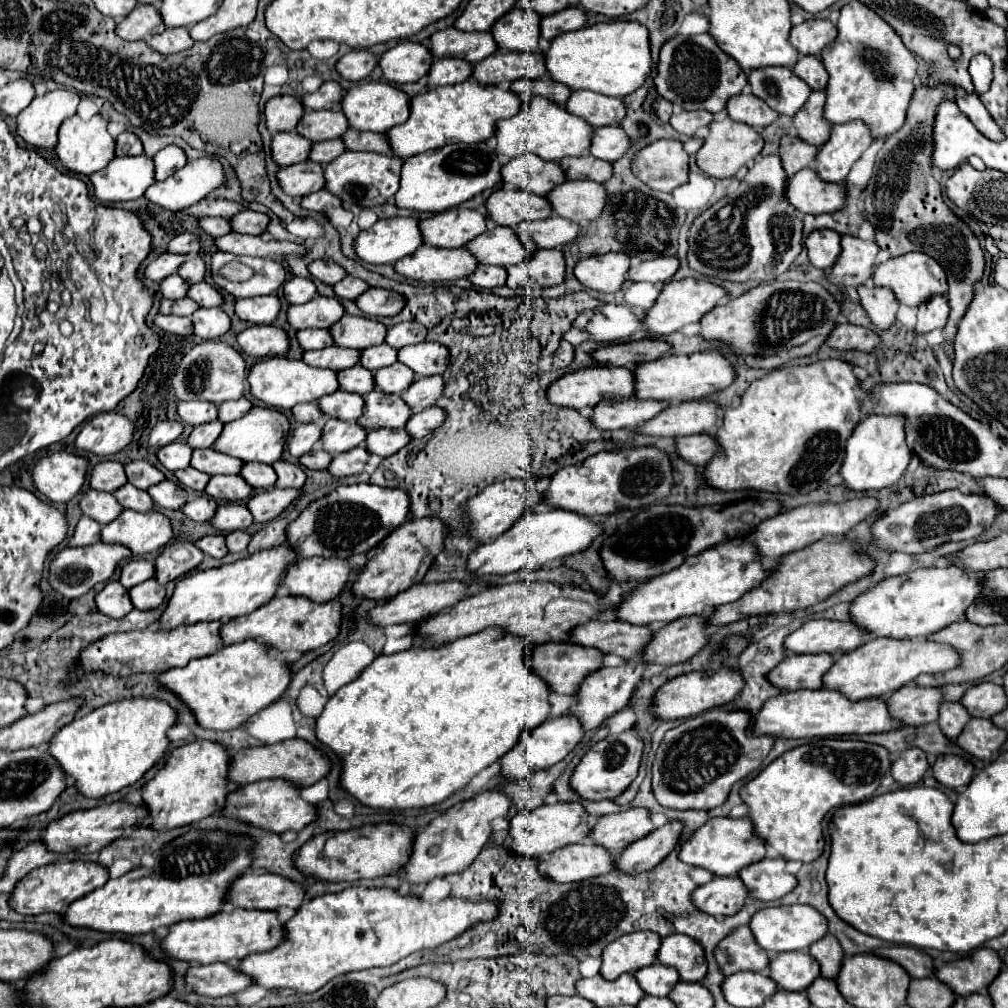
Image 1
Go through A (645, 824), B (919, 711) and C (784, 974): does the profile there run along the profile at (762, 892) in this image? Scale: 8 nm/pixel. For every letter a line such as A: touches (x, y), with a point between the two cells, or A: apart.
A: apart
B: apart
C: apart

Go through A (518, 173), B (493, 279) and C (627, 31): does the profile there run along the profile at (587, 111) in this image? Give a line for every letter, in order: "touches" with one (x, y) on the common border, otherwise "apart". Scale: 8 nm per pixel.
A: apart
B: apart
C: touches (597, 92)

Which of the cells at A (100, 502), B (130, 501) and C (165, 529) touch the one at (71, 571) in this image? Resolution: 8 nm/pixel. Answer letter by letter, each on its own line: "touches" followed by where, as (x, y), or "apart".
A: apart
B: apart
C: touches (119, 543)

